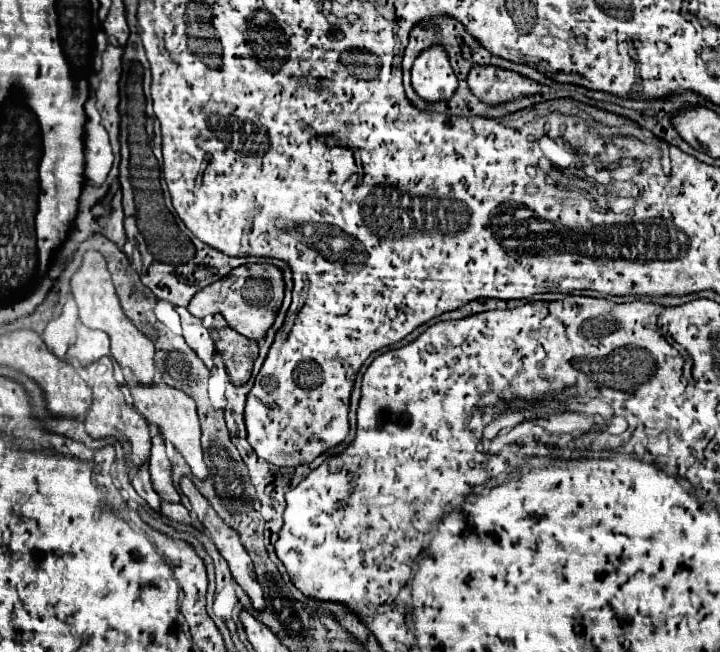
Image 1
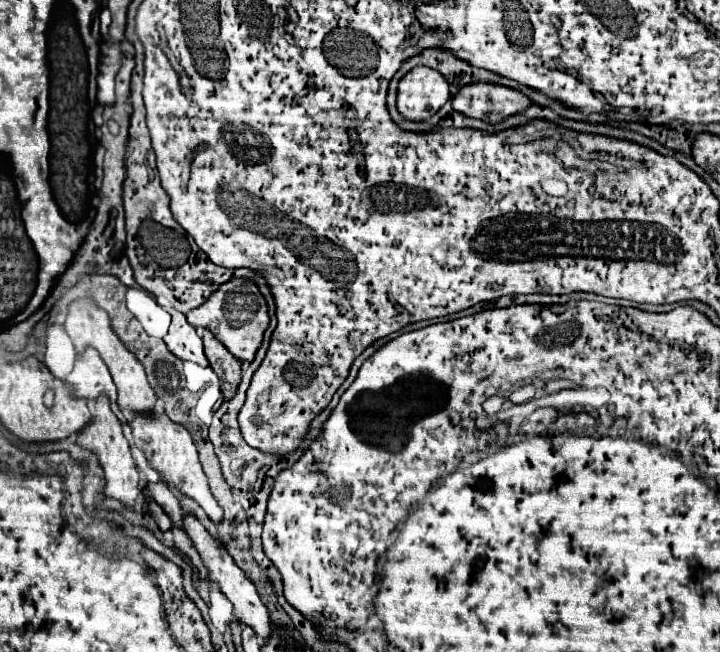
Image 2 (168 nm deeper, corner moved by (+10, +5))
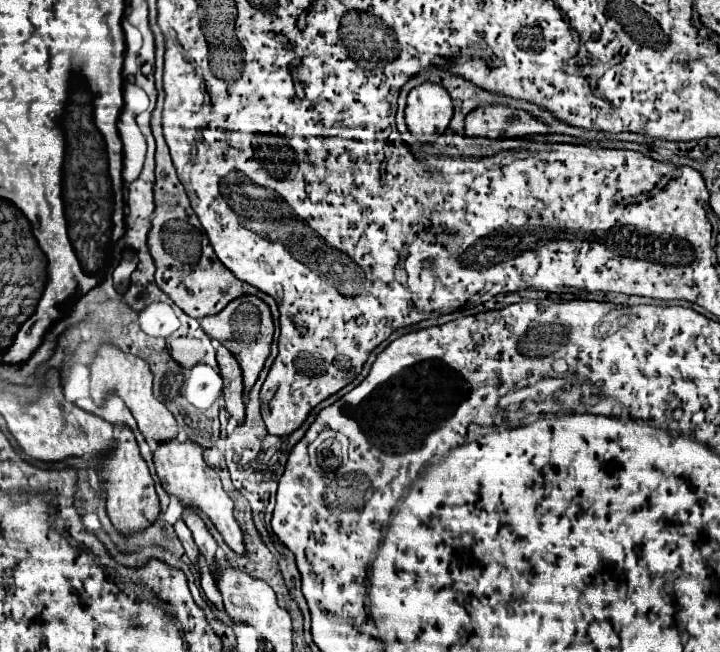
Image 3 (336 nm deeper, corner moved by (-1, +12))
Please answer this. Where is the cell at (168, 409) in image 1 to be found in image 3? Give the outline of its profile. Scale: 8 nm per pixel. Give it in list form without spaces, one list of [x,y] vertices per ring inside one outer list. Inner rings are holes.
[[[169,440],[169,442],[163,442],[157,446],[157,450],[153,454],[153,462],[155,462],[155,470],[157,470],[157,476],[161,480],[163,490],[169,496],[175,496],[183,506],[201,510],[213,522],[213,526],[219,530],[225,544],[235,554],[245,554],[243,534],[241,534],[239,524],[233,518],[233,500],[225,494],[217,472],[205,464],[203,450],[191,440],[185,440],[185,442]]]

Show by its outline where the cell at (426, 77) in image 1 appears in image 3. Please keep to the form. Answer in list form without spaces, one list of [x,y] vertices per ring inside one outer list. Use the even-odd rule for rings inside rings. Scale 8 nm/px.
[[[421,84],[415,90],[411,90],[407,98],[407,108],[405,108],[405,122],[409,132],[415,134],[421,144],[435,144],[435,138],[447,130],[451,118],[453,118],[453,104],[443,86]]]

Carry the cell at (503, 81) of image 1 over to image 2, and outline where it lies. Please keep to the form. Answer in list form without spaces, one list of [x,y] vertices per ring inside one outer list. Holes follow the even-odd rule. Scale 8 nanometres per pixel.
[[[476,81],[452,97],[452,107],[464,115],[488,119],[496,123],[508,115],[520,113],[530,105],[530,99],[518,89],[504,87],[498,83]]]

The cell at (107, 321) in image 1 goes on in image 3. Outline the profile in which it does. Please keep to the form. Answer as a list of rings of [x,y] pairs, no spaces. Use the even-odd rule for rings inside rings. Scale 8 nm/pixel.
[[[103,344],[99,348],[99,352],[91,364],[91,398],[93,398],[93,402],[97,406],[103,406],[103,402],[109,394],[119,396],[125,402],[125,406],[131,410],[133,418],[137,420],[137,426],[139,426],[143,438],[149,444],[161,444],[161,442],[177,438],[179,426],[177,426],[173,414],[167,410],[167,406],[161,404],[153,396],[151,384],[153,384],[153,374],[145,360],[141,360],[133,354],[125,354],[115,346],[111,348],[111,344]]]

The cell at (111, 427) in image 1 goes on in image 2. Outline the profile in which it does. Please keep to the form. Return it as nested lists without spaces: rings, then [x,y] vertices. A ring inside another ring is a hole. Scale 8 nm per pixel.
[[[100,395],[94,407],[94,417],[92,423],[88,423],[88,427],[84,427],[84,431],[76,433],[76,443],[92,449],[98,459],[100,465],[104,469],[104,477],[106,477],[106,489],[104,495],[120,499],[124,505],[134,505],[136,497],[140,495],[140,487],[138,487],[138,471],[136,471],[136,463],[132,457],[132,447],[128,443],[128,439],[122,435],[122,425],[118,421],[118,417],[112,413],[110,409],[110,399],[106,395]]]

